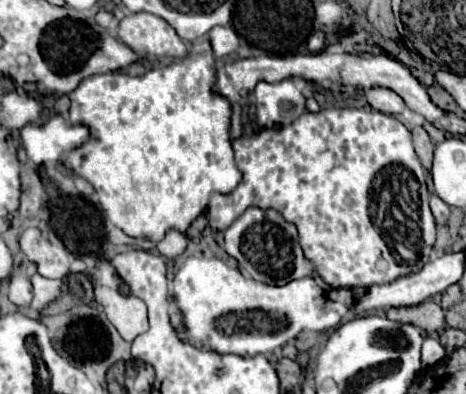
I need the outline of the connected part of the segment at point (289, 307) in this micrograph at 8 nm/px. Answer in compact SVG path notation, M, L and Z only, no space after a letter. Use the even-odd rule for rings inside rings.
M191 256L175 274L173 292L183 312L187 334L199 340L203 348L219 354L253 358L283 348L303 330L325 332L329 328L339 328L345 314L359 302L367 288L331 288L319 274L291 280L283 286L267 286L253 278L245 278L237 268L227 266L219 258Z

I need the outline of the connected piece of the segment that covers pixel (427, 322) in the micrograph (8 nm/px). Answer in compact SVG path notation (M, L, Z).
M423 300L421 304L415 304L415 306L389 308L387 310L387 318L419 326L425 332L435 332L435 330L445 326L445 312L433 300Z

